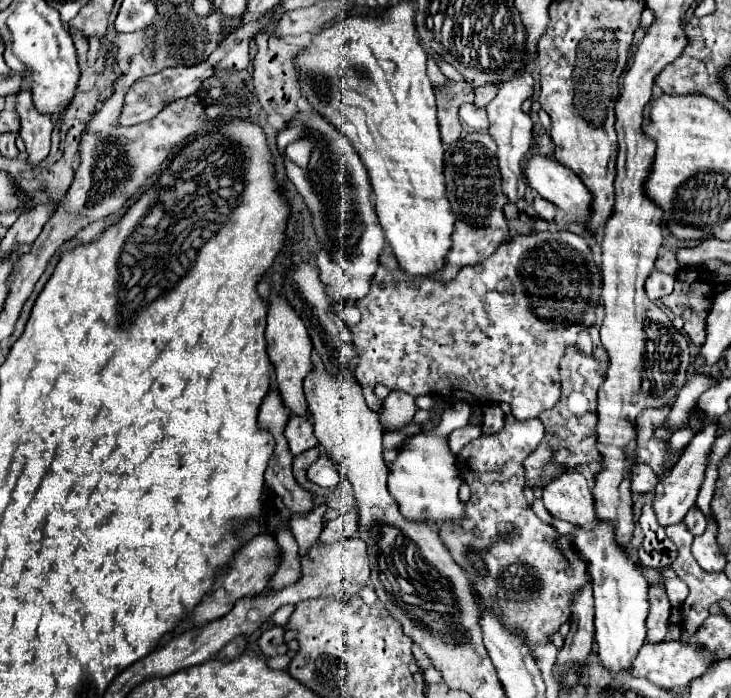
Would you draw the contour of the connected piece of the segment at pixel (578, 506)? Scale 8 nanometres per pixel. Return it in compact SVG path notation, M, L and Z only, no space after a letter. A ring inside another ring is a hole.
M567 472L567 476L559 476L555 482L551 482L545 490L543 490L543 504L549 510L549 514L553 518L577 524L577 526L587 526L591 522L595 522L597 512L595 512L595 500L593 500L593 492L587 484L587 480L583 478L581 472Z

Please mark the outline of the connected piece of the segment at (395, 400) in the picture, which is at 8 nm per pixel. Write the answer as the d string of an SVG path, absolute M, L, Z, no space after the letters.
M391 392L385 398L385 406L379 412L379 420L383 420L383 426L387 430L399 428L403 424L409 424L413 420L413 414L417 412L415 398L405 394L405 392Z

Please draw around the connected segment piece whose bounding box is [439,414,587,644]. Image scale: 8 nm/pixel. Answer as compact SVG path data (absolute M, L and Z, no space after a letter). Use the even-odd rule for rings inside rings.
M505 414L505 426L497 434L481 434L477 440L469 442L459 454L459 472L463 480L471 488L471 498L465 506L465 516L459 522L443 522L439 526L441 538L449 548L451 556L457 564L467 568L467 556L471 550L479 552L489 568L487 580L479 580L479 592L483 592L483 600L501 614L503 622L511 632L521 628L525 632L525 640L529 644L547 644L549 634L559 630L563 622L569 620L569 604L579 588L587 586L585 564L579 560L579 554L571 548L567 536L561 536L553 526L543 524L531 508L527 508L523 486L525 486L525 468L523 460L539 446L545 436L545 428L537 418L517 420L513 414Z

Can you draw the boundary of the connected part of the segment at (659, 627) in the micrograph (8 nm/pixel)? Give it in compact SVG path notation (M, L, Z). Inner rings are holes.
M665 578L649 584L649 618L647 618L647 642L663 642L667 636L667 624L671 616L671 602L665 592Z

